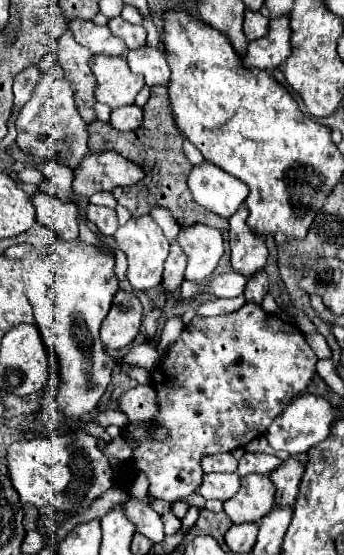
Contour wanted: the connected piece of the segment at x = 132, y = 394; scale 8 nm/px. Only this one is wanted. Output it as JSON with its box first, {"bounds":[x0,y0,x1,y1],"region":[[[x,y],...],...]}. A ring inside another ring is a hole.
{"bounds":[119,385,159,423],"region":[[[139,385],[119,397],[121,411],[129,417],[129,423],[151,423],[159,411],[153,385]]]}

